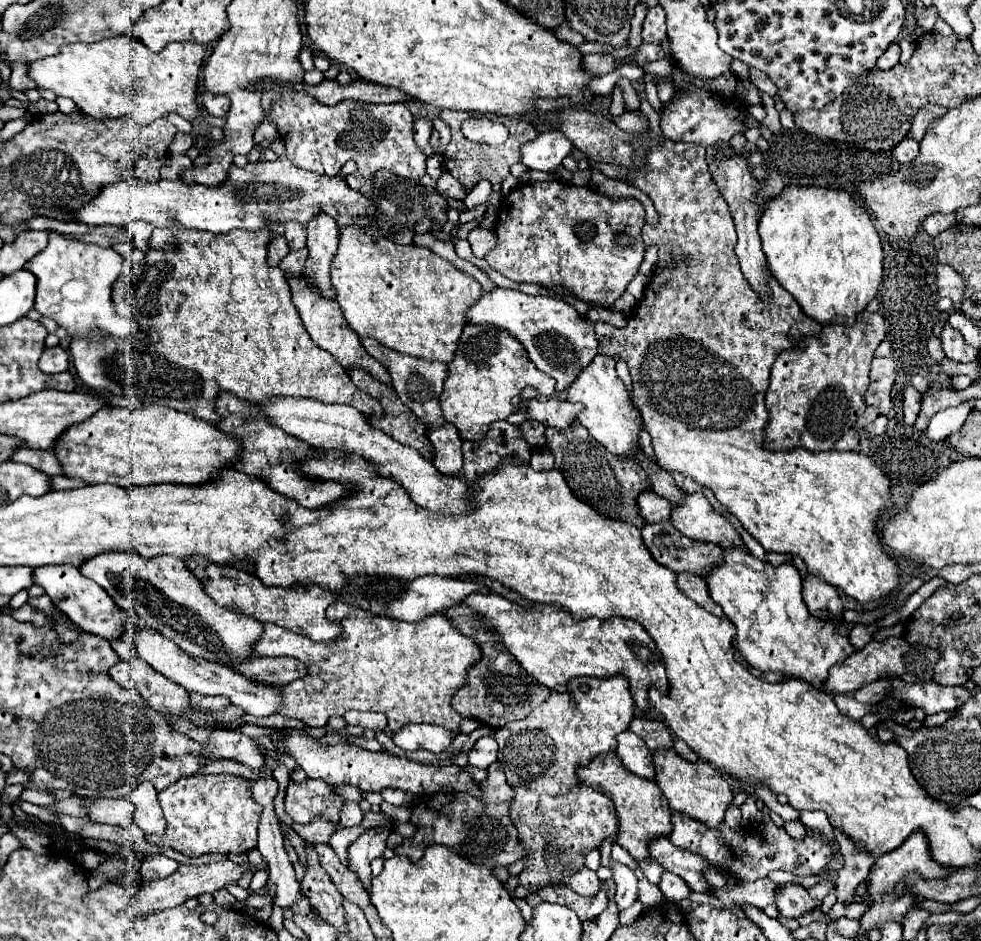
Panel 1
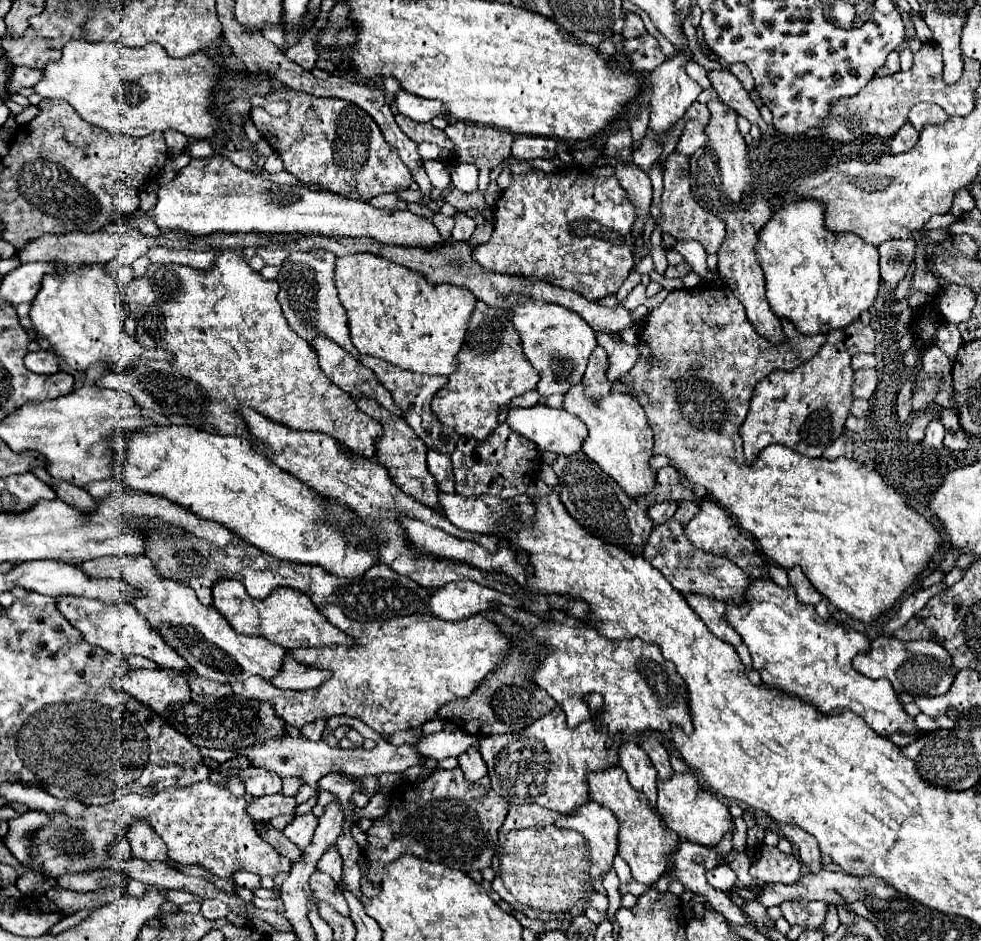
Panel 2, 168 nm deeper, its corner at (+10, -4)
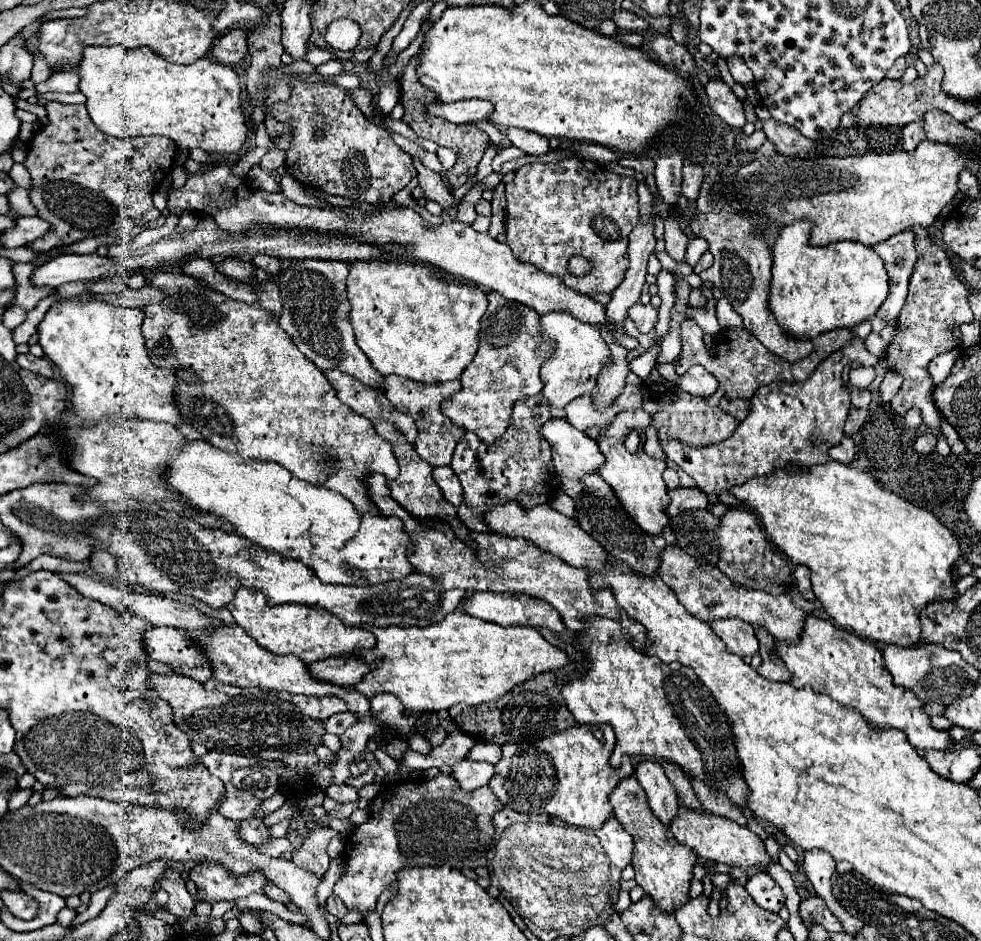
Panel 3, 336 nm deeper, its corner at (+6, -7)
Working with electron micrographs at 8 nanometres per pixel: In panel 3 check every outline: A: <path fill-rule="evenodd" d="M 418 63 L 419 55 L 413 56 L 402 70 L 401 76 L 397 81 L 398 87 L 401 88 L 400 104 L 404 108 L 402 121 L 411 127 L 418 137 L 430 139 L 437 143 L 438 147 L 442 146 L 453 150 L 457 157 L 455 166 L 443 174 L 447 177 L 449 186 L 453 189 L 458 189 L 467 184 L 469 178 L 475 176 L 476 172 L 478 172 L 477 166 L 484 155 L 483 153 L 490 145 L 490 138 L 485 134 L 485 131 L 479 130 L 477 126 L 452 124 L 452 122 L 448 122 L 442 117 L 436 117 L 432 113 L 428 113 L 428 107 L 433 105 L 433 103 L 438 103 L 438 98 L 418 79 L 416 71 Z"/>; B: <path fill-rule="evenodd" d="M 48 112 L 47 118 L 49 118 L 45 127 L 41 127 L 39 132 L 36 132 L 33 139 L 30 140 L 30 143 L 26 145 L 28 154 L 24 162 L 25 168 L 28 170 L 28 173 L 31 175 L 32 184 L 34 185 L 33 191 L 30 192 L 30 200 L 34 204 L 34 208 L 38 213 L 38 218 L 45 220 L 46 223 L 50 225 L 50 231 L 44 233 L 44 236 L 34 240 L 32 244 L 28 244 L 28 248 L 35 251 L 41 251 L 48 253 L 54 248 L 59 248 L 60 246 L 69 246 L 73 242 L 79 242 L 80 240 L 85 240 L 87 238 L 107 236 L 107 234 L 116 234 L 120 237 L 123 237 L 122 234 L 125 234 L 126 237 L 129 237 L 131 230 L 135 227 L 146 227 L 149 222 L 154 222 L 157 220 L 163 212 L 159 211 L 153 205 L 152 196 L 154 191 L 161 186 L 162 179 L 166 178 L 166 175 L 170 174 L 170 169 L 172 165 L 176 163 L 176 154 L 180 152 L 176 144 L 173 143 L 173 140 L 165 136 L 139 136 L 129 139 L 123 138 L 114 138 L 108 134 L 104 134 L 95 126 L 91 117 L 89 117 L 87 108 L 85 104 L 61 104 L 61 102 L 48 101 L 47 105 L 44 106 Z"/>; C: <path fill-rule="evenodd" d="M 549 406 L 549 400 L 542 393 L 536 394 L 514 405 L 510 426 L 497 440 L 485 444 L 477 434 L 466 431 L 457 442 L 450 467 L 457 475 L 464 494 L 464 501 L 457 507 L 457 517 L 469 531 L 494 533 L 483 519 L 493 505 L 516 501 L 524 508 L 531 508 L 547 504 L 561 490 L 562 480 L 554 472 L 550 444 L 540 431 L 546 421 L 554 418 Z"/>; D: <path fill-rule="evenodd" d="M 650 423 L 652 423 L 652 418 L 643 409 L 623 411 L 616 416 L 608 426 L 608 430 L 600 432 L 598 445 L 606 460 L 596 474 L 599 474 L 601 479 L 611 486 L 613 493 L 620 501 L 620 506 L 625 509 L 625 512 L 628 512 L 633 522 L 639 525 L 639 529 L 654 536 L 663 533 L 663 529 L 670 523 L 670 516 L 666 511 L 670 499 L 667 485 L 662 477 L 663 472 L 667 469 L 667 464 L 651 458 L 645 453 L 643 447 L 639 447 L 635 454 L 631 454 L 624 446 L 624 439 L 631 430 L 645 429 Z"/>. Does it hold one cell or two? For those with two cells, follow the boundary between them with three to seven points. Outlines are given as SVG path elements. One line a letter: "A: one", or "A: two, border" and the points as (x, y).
A: one
B: one
C: one
D: one

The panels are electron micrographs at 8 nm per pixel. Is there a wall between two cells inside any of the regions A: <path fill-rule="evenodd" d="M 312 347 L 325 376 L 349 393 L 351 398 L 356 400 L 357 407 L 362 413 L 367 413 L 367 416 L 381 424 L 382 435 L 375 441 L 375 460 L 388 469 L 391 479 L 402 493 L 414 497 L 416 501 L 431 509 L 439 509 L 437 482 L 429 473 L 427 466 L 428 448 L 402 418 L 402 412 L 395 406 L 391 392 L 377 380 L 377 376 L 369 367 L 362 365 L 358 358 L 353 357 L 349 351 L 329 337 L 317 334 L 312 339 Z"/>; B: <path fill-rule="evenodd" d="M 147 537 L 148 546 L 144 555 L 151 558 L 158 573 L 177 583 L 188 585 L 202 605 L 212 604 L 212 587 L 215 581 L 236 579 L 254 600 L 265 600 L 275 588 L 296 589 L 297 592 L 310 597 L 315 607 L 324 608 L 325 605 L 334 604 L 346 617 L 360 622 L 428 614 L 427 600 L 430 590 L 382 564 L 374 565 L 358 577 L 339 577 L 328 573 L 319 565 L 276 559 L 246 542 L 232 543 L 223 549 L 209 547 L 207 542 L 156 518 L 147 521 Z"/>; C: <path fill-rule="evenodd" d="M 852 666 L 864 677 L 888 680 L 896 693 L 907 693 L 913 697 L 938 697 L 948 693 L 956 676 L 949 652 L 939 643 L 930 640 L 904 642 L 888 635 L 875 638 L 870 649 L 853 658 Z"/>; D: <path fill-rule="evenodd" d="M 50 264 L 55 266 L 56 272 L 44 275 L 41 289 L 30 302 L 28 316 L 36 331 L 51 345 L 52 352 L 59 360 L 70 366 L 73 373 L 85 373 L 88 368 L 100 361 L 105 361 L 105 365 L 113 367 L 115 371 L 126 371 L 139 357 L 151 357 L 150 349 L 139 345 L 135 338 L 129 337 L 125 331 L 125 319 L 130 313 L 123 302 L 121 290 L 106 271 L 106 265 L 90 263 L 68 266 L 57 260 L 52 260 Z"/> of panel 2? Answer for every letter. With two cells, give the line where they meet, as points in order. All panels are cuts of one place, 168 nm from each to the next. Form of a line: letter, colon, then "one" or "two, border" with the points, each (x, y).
A: two, border (356, 400), (359, 397), (374, 399), (391, 412), (401, 416)
B: one
C: one
D: one

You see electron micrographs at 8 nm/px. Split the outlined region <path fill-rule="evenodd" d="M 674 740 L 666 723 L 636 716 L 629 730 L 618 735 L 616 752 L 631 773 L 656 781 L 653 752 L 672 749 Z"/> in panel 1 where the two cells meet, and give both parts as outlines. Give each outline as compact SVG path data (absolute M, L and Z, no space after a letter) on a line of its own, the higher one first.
M636 716L631 721L629 730L641 737L651 752L673 748L675 737L664 722Z
M630 730L620 733L617 737L617 756L623 765L635 775L656 781L656 771L653 764L653 752L647 748L643 739Z

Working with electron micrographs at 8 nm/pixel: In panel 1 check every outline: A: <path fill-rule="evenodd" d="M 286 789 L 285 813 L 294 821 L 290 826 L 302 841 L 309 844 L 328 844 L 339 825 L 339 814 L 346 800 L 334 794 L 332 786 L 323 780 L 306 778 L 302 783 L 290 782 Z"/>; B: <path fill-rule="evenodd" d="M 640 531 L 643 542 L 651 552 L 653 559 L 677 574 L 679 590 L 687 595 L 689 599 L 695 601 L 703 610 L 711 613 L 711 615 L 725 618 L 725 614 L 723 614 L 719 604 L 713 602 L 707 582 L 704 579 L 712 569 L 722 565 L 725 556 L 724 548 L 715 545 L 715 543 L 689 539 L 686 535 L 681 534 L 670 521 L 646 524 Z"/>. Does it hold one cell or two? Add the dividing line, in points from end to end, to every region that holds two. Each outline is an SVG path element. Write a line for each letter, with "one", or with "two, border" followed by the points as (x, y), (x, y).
A: two, border (294, 822), (304, 823), (319, 815), (338, 824)
B: two, border (677, 574), (683, 571), (693, 572), (703, 578)

